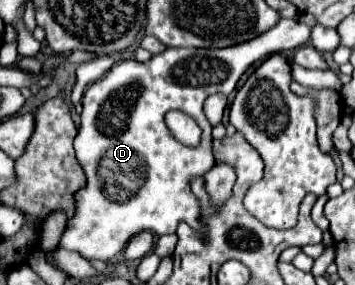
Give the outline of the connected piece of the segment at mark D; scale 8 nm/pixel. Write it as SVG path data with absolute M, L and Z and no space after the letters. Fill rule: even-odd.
M281 19L271 31L265 31L263 35L257 35L255 39L249 39L247 43L237 43L223 49L165 49L159 55L153 55L149 63L139 63L135 59L127 59L111 67L111 71L97 79L89 89L85 91L81 103L81 125L79 133L75 137L75 151L81 167L87 175L87 185L77 193L77 215L67 223L65 233L61 235L59 247L67 251L77 251L85 259L113 259L119 251L125 249L127 241L141 233L141 231L153 231L157 235L169 235L177 231L179 221L185 221L195 229L203 239L207 239L207 225L201 219L201 207L197 197L191 193L189 179L201 173L207 173L215 165L215 157L212 152L213 126L205 113L203 103L209 95L215 93L231 93L241 75L257 61L263 61L271 57L273 53L283 53L297 49L305 43L309 43L311 27L297 19ZM167 111L183 111L189 117L197 121L201 127L201 145L199 147L187 147L179 143L171 131L165 125L165 113Z

